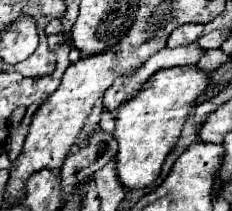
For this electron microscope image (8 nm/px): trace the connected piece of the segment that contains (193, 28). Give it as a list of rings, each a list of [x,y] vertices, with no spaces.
[[[182,25],[178,29],[172,31],[172,35],[168,37],[168,47],[180,47],[180,45],[190,45],[194,43],[204,31],[204,25]]]

